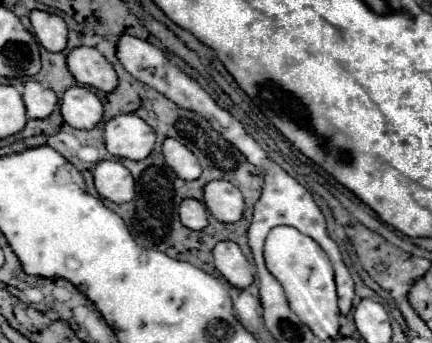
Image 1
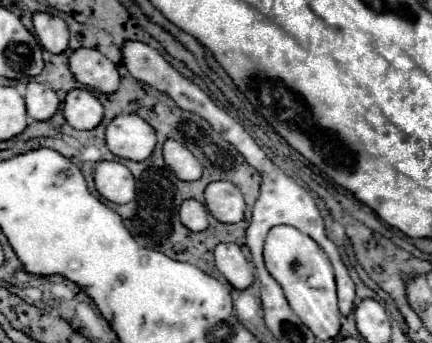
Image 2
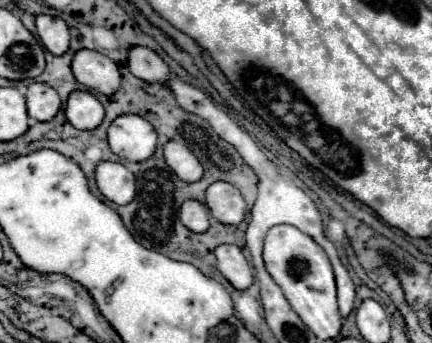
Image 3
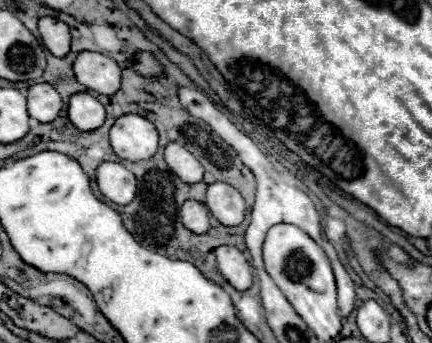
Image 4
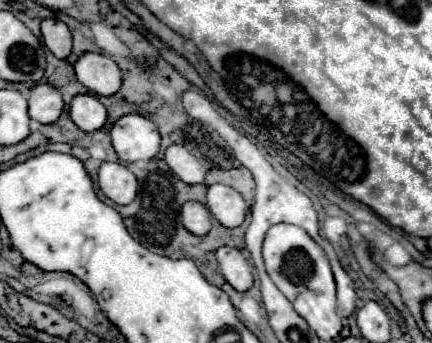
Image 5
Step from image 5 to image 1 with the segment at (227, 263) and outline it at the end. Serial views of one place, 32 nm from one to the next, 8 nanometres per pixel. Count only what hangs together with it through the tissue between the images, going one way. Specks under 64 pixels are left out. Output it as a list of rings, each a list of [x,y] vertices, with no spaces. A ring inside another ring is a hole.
[[[224,240],[218,242],[212,250],[214,254],[214,266],[216,270],[224,277],[232,286],[236,288],[248,288],[254,280],[252,268],[246,260],[246,256],[242,254],[242,250],[238,248],[236,242]]]

